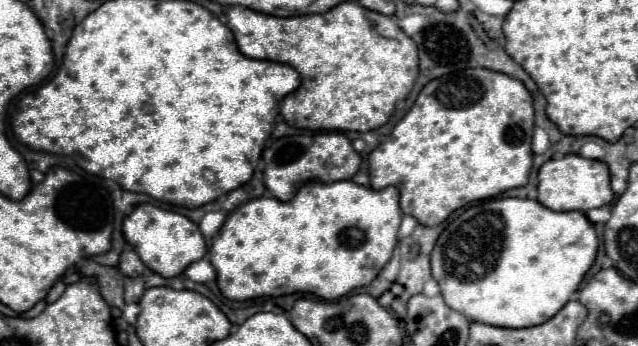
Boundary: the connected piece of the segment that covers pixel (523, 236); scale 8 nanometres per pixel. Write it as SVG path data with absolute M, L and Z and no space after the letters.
M486 199L464 209L442 231L432 255L432 277L440 285L446 305L470 321L524 329L552 319L580 287L598 251L598 237L581 211L556 212L534 199Z

